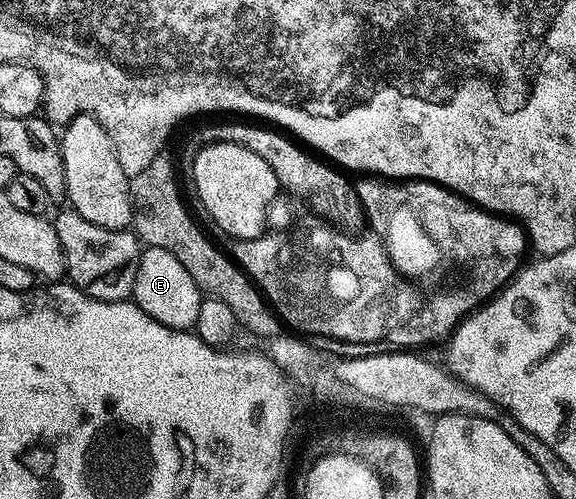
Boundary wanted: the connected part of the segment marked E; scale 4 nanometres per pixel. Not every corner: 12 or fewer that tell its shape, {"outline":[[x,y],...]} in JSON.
{"outline":[[142,247],[132,303],[192,329],[201,287],[179,258]]}

